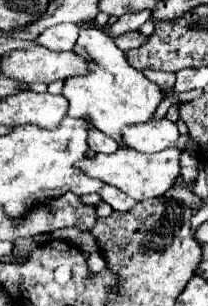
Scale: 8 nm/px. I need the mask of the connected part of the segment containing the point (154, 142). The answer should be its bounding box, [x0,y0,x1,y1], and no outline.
[121,118,179,152]

